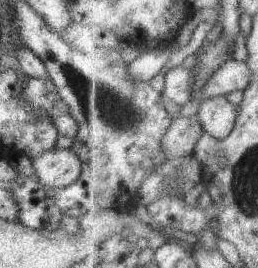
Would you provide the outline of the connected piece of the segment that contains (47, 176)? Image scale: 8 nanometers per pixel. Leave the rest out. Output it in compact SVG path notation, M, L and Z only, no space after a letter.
M49 149L31 160L32 175L44 187L65 189L79 179L81 161L70 149Z

